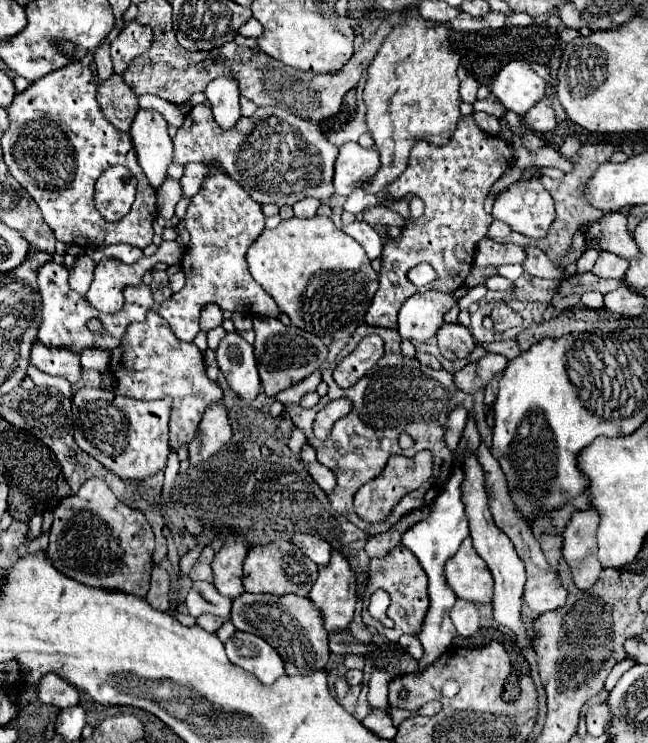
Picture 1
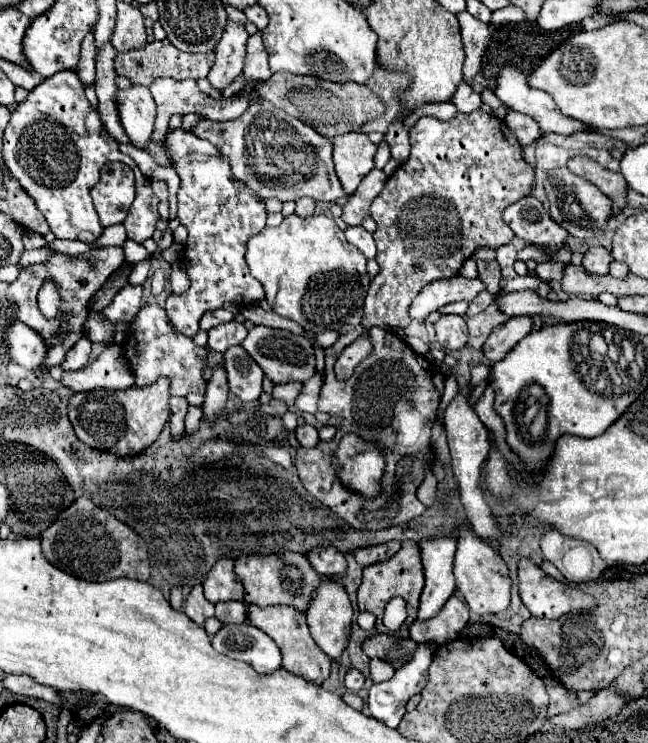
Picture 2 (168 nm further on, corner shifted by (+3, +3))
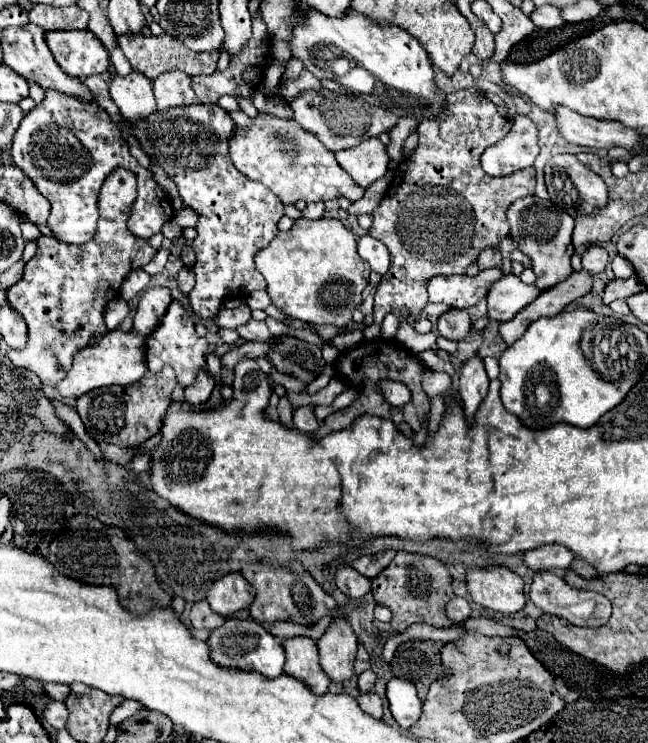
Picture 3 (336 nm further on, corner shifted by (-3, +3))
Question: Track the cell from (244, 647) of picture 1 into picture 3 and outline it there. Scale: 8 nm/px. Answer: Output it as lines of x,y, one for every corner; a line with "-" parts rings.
226,620
220,628
212,630
208,638
208,646
212,650
212,660
226,668
242,668
242,670
256,670
262,676
276,678
284,670
284,650
274,640
272,634
268,634
260,624
254,620

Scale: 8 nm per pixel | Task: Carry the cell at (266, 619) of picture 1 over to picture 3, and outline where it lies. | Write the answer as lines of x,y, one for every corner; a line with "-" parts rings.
294,636
284,640
284,652
286,652
286,664
284,674
290,674
304,684
312,688
316,694
324,694
328,690
328,674
322,672
318,662
318,648
312,638
306,636

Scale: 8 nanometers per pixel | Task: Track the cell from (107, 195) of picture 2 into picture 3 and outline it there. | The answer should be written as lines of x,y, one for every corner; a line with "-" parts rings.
116,168
116,172
112,172
106,178
106,182
100,190
98,234
90,242
80,244
80,246
64,244
64,242
58,242
56,238
50,238
50,236
40,236
36,242
38,254
30,262
26,262
22,280
18,280
14,286
8,288
8,304
12,304
12,308
16,312
20,312
28,324
26,348
24,350
8,350
8,358
14,366
20,366
20,368
34,372
42,380
44,386
56,386
68,374
68,368
72,366
76,352
88,344
90,336
106,330
104,316
102,316
106,304
120,294
122,280
132,270
148,264
156,252
156,248
150,248
146,244
146,240
132,236
132,232
126,228
126,220
132,212
132,204
134,204
136,196
138,196
136,174
128,172
126,168

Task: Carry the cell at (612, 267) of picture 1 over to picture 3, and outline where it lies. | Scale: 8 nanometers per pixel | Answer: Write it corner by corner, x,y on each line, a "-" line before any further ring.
600,244
590,246
590,248
582,254
582,266
584,266
584,270
590,272
590,274
602,272
602,270
606,268
606,264
608,264
608,252
606,252
606,248
600,246

